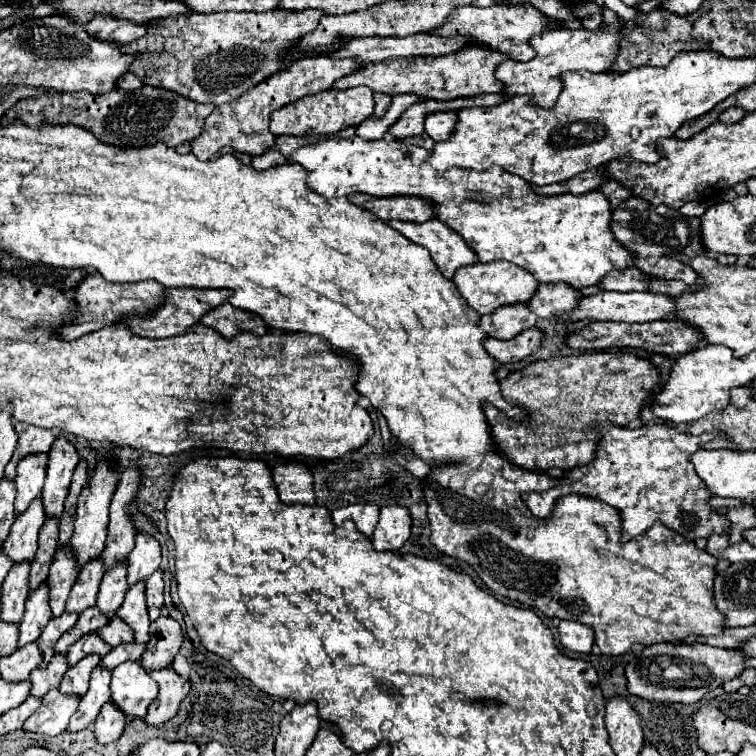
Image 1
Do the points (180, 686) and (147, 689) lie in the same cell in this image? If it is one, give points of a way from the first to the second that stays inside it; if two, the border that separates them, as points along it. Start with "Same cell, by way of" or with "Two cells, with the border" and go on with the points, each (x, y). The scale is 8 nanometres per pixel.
Two cells, with the border (143, 719), (159, 691), (159, 685), (149, 676), (148, 671)

